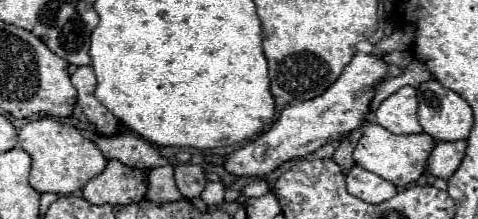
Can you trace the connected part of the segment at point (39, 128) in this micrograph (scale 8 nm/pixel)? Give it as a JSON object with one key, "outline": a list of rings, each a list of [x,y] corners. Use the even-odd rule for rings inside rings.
{"outline":[[[44,117],[26,123],[18,131],[16,147],[26,151],[32,157],[32,171],[30,171],[30,185],[38,193],[58,193],[68,195],[74,191],[80,191],[92,177],[100,175],[106,167],[106,157],[100,153],[100,149],[82,133],[68,125],[60,123],[58,119]]]}

